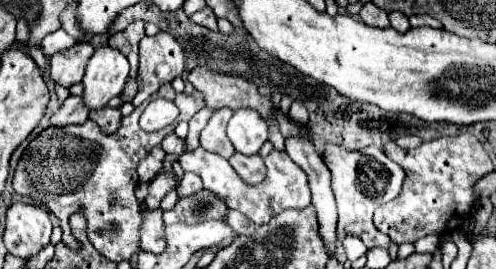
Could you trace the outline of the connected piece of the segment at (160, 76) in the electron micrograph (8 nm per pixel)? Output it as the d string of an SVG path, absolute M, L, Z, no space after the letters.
M158 32L156 36L144 36L140 40L140 70L138 70L138 94L132 106L138 108L148 100L162 84L172 82L184 70L184 48L172 34Z

